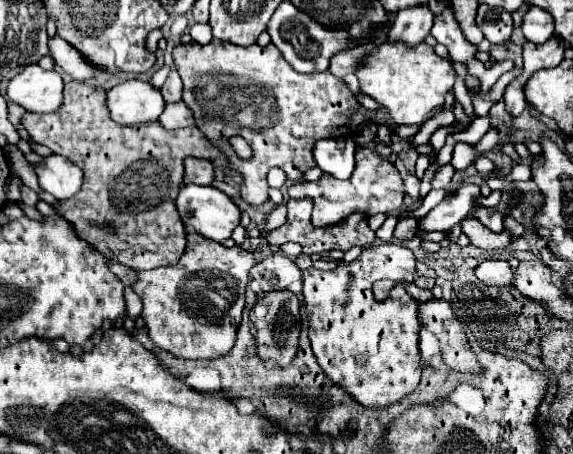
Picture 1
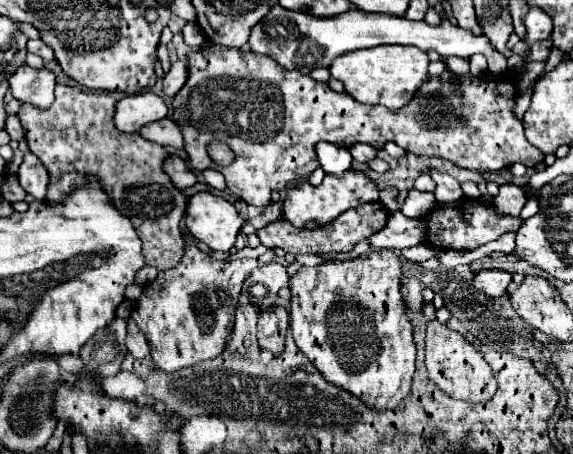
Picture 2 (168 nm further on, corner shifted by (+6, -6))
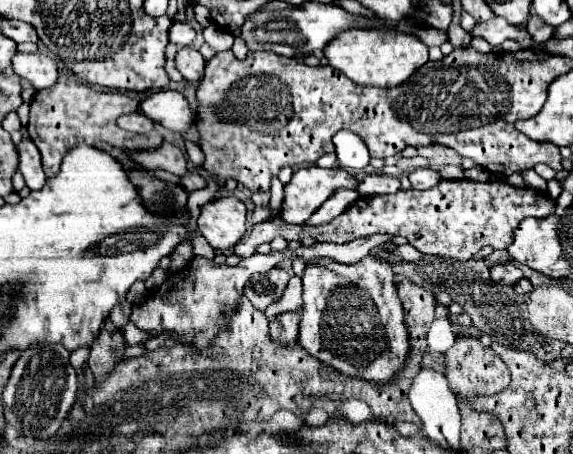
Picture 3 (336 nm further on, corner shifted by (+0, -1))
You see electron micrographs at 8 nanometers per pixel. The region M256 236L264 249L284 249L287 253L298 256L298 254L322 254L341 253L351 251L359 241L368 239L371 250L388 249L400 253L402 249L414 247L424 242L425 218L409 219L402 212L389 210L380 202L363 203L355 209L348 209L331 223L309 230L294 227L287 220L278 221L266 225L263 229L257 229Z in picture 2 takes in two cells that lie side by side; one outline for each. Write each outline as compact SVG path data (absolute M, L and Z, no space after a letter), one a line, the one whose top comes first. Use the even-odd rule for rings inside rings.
M371 202L363 203L355 209L348 209L333 219L331 223L313 230L294 227L289 221L283 220L266 225L263 229L257 229L255 234L260 239L264 249L280 247L280 249L295 256L298 254L341 253L351 251L359 241L369 239L378 231L383 230L389 218L389 210L382 203Z
M400 210L389 212L389 215L390 218L383 230L369 237L368 241L370 241L370 247L372 247L371 250L388 249L400 253L402 249L414 247L424 242L425 218L409 219Z

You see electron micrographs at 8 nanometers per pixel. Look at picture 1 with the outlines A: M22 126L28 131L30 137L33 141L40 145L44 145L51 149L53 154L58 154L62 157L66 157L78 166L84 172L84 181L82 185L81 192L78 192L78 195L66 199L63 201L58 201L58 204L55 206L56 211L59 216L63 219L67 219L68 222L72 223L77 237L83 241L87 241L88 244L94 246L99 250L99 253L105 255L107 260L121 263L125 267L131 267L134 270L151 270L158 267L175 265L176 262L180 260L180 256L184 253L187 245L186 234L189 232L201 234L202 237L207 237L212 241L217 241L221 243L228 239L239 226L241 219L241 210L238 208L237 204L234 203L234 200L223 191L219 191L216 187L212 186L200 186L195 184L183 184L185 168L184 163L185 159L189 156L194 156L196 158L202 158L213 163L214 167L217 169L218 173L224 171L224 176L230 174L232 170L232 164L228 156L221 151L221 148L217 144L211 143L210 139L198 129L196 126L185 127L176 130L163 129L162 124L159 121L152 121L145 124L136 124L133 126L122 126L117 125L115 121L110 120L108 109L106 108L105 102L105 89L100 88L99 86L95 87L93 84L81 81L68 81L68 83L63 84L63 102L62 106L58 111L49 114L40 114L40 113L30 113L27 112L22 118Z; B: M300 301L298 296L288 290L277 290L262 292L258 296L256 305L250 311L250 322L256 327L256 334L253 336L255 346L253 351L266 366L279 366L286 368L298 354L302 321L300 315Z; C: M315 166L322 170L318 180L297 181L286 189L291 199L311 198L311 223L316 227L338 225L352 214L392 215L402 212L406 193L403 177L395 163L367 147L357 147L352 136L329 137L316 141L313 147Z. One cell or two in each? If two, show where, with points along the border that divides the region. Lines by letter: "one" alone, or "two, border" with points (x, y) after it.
A: two, border (183, 184), (177, 192), (175, 206), (187, 232)
B: one
C: two, border (357, 147), (354, 152), (354, 167), (348, 178), (339, 179), (327, 173), (323, 174)

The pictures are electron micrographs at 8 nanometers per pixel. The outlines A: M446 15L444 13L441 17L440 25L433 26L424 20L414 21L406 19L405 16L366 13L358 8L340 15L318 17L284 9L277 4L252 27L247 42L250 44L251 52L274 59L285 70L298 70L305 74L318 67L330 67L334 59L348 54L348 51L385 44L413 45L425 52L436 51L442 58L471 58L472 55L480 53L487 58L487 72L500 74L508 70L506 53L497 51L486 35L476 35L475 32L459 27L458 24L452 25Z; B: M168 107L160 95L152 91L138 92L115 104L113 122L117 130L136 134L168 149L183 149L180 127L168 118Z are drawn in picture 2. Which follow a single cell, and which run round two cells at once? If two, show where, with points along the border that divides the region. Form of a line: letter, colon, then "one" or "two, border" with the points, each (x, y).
A: one
B: two, border (167, 118), (148, 122), (139, 131)

